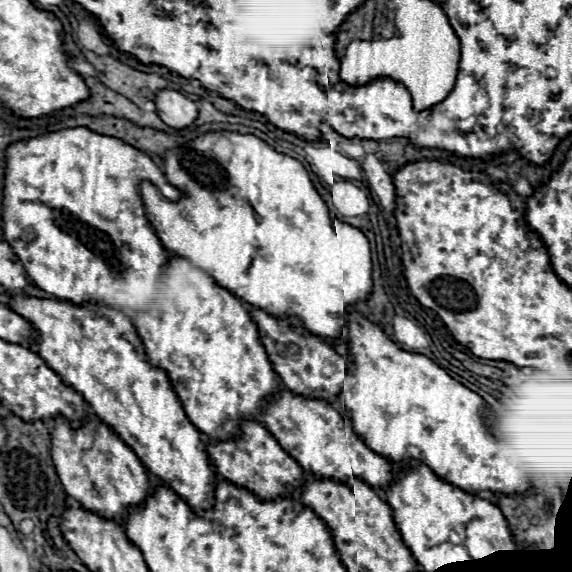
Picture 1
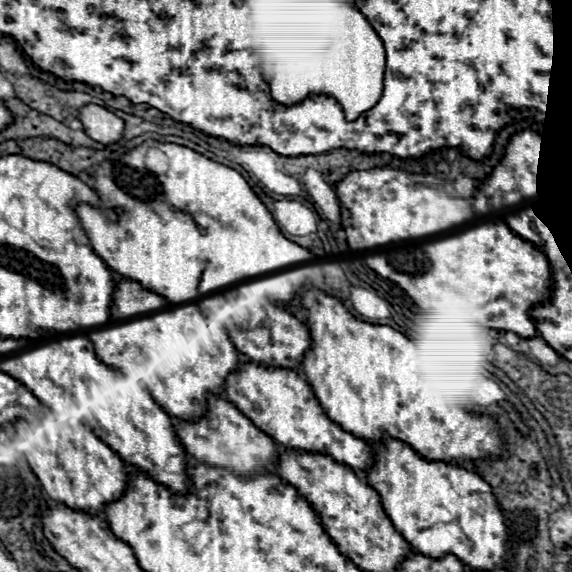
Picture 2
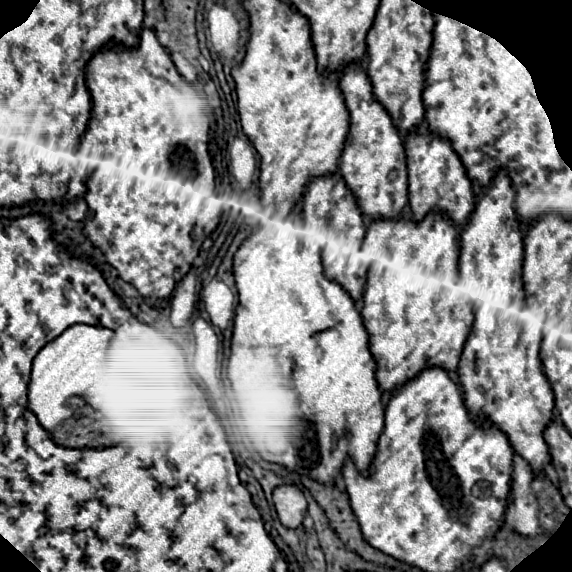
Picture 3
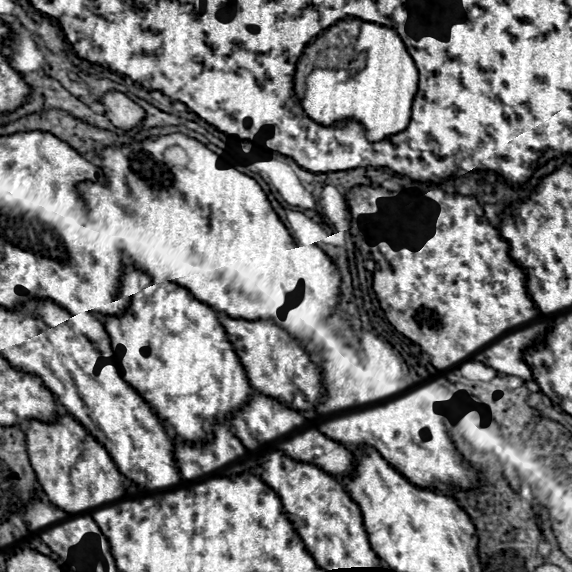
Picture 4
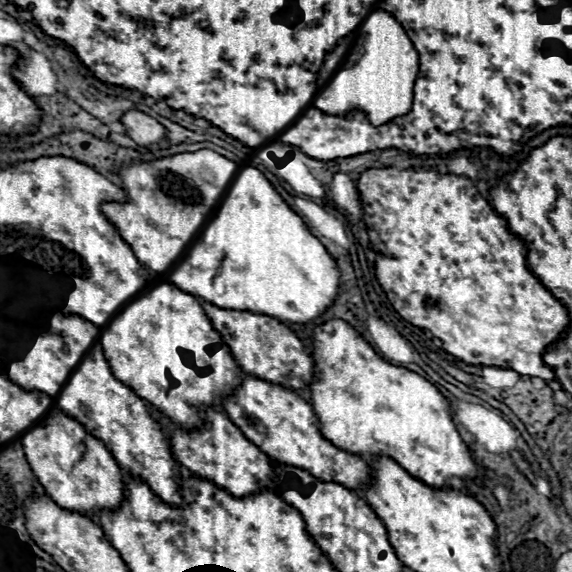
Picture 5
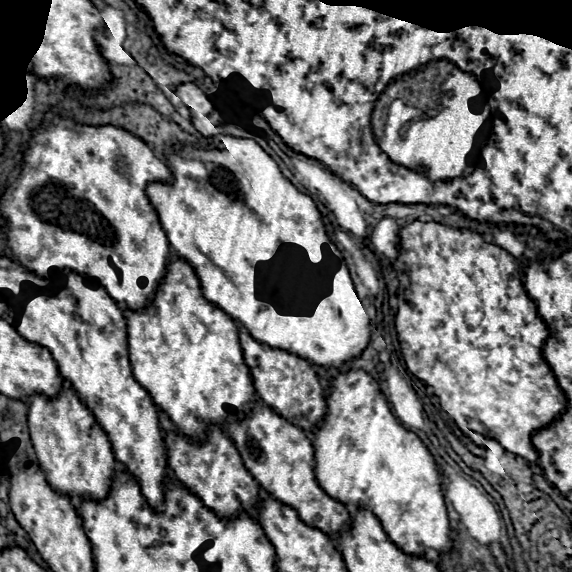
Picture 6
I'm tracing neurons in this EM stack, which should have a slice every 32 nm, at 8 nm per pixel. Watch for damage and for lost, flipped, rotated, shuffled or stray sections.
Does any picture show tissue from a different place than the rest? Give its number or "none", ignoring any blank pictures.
none

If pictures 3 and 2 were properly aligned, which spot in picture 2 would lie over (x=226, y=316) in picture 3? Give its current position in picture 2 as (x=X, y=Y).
(x=280, y=214)

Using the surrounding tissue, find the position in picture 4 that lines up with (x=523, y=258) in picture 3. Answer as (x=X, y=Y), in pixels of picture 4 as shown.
(x=113, y=462)

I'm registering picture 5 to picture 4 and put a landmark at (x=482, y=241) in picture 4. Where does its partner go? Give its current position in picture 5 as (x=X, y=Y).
(x=479, y=219)

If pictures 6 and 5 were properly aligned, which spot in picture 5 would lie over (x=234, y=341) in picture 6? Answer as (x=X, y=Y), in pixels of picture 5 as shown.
(x=197, y=313)

